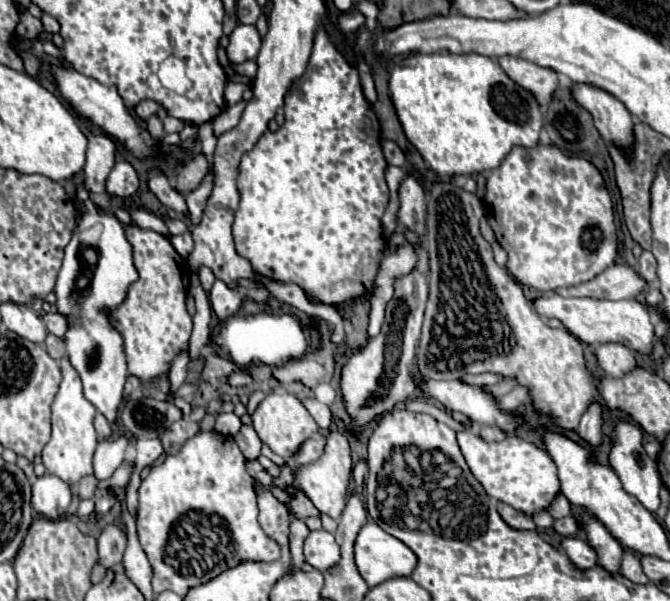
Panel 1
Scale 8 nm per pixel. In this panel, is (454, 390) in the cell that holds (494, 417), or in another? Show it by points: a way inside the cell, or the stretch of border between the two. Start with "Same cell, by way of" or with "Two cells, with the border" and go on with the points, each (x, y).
Same cell, by way of (471, 407)

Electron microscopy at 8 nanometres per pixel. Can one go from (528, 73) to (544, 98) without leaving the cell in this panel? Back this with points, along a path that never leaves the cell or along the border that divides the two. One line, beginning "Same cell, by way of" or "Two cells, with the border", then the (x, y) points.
Same cell, by way of (536, 86)

